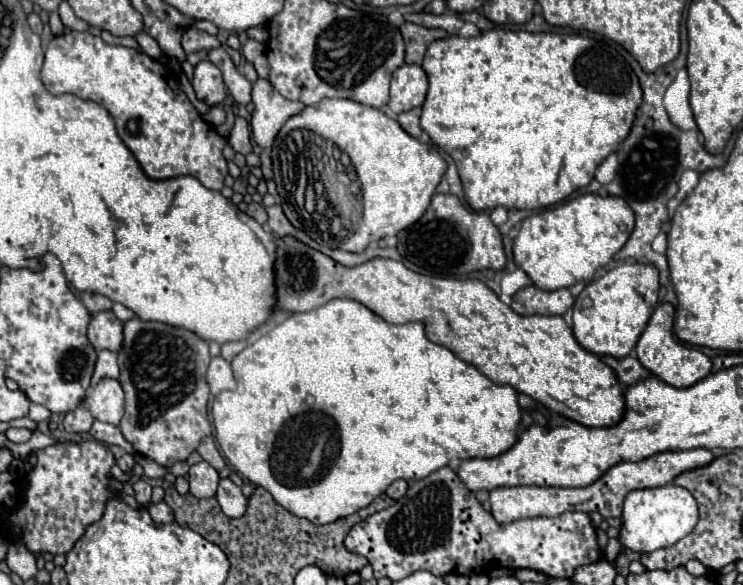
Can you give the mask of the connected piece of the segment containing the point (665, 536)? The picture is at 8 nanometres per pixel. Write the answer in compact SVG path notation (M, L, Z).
M669 483L653 489L637 489L625 497L619 541L631 551L651 553L655 549L669 547L687 533L691 533L697 523L697 517L697 501L683 487Z

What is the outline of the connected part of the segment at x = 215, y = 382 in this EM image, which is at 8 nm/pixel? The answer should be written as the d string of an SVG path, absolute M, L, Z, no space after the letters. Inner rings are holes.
M213 357L209 363L209 371L207 371L207 383L211 387L211 393L217 395L225 389L235 389L235 377L231 371L231 363L225 361L223 357Z

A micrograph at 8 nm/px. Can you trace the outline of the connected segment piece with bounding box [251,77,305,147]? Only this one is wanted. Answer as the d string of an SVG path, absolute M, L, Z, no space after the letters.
M261 77L253 83L251 95L253 95L253 103L255 103L255 111L251 113L251 135L253 135L253 141L259 147L271 147L273 139L279 133L279 129L283 127L283 123L291 115L297 115L305 105L301 101L289 101L289 99L285 99L267 79L261 79Z

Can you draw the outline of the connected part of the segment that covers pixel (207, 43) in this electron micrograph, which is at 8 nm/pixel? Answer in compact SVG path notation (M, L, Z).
M189 27L183 33L183 39L181 39L181 47L183 47L185 55L195 53L195 51L201 51L201 49L215 49L219 45L221 43L217 41L217 37L213 37L209 33L203 33L203 31L197 31L195 27Z

